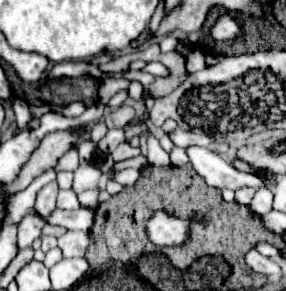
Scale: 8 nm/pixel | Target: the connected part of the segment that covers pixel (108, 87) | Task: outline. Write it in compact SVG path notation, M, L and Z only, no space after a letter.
M105 79L99 87L99 99L101 103L107 103L119 89L127 89L129 81L127 79Z

